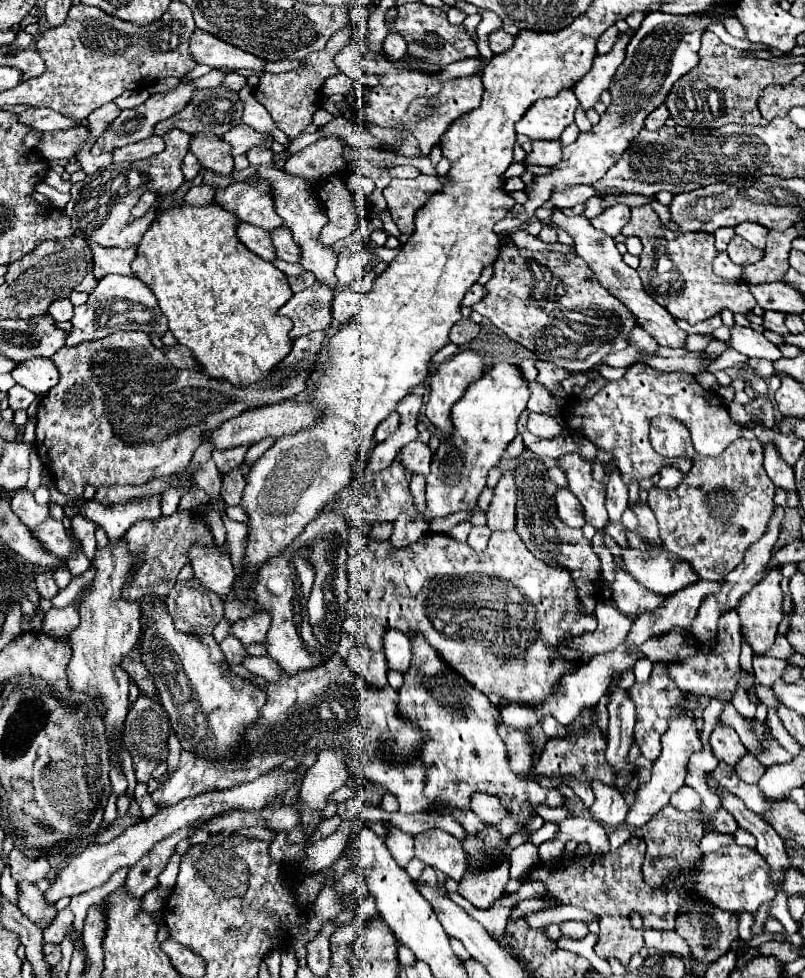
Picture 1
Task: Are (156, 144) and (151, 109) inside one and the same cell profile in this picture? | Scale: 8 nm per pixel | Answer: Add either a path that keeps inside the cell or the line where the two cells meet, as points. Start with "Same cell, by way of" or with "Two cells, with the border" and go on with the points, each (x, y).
Two cells, with the border (112, 152), (114, 150), (117, 150), (118, 148), (124, 147), (125, 145), (130, 145), (131, 143), (136, 143), (137, 141), (148, 139), (153, 135)

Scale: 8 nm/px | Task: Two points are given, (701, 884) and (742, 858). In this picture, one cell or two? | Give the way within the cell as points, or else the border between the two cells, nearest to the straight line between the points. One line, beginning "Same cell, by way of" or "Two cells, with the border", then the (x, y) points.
Same cell, by way of (725, 877)

